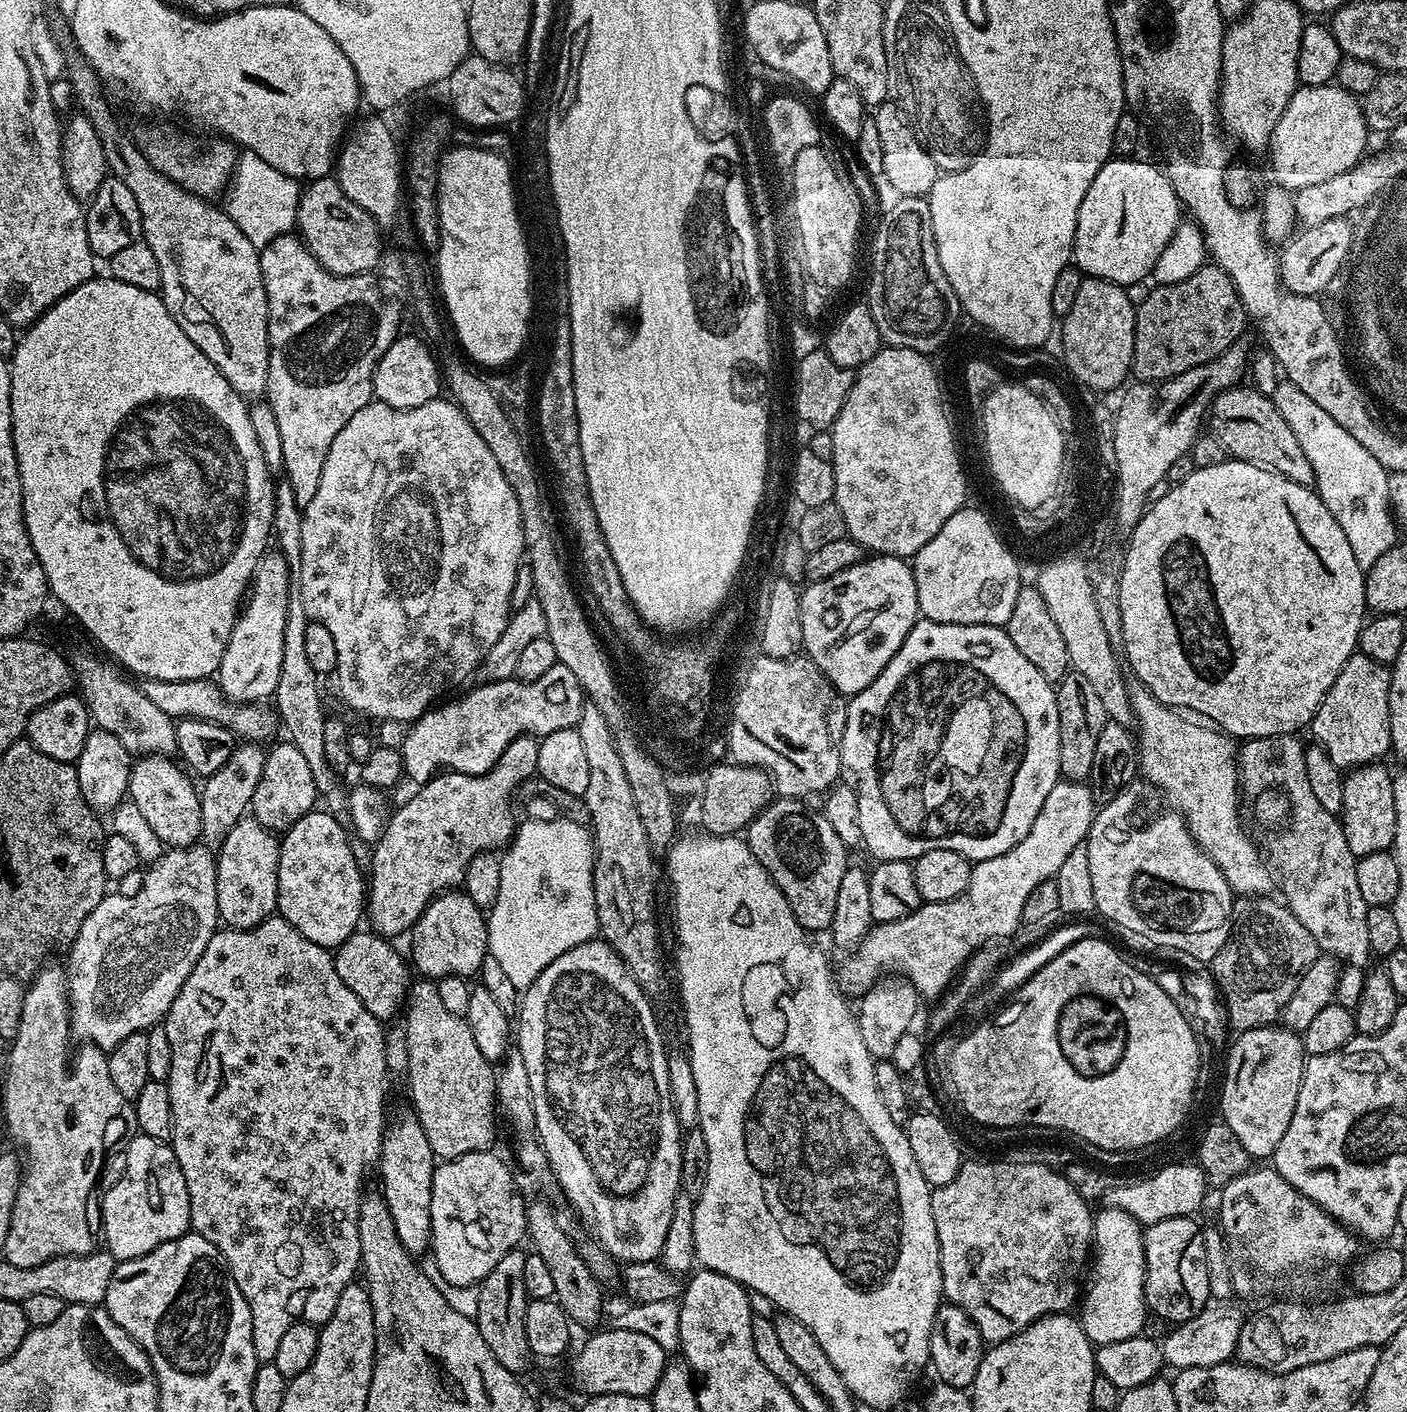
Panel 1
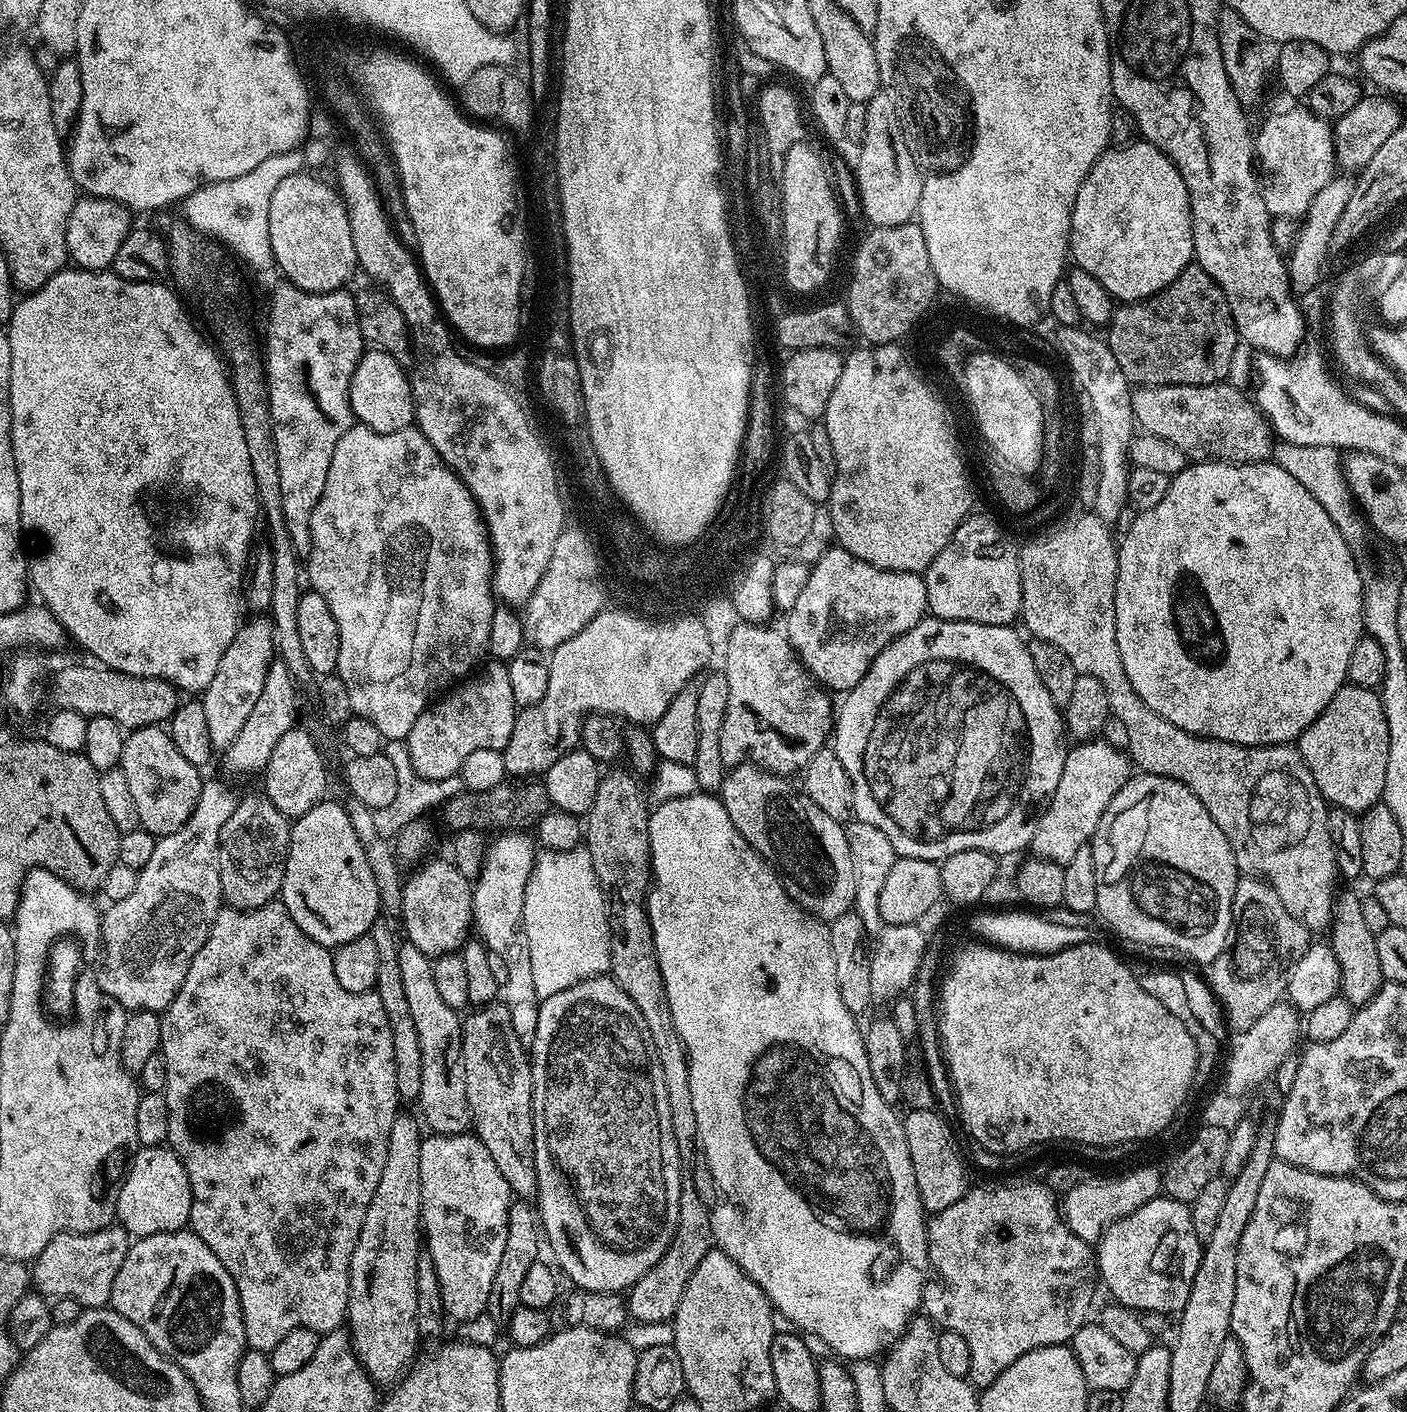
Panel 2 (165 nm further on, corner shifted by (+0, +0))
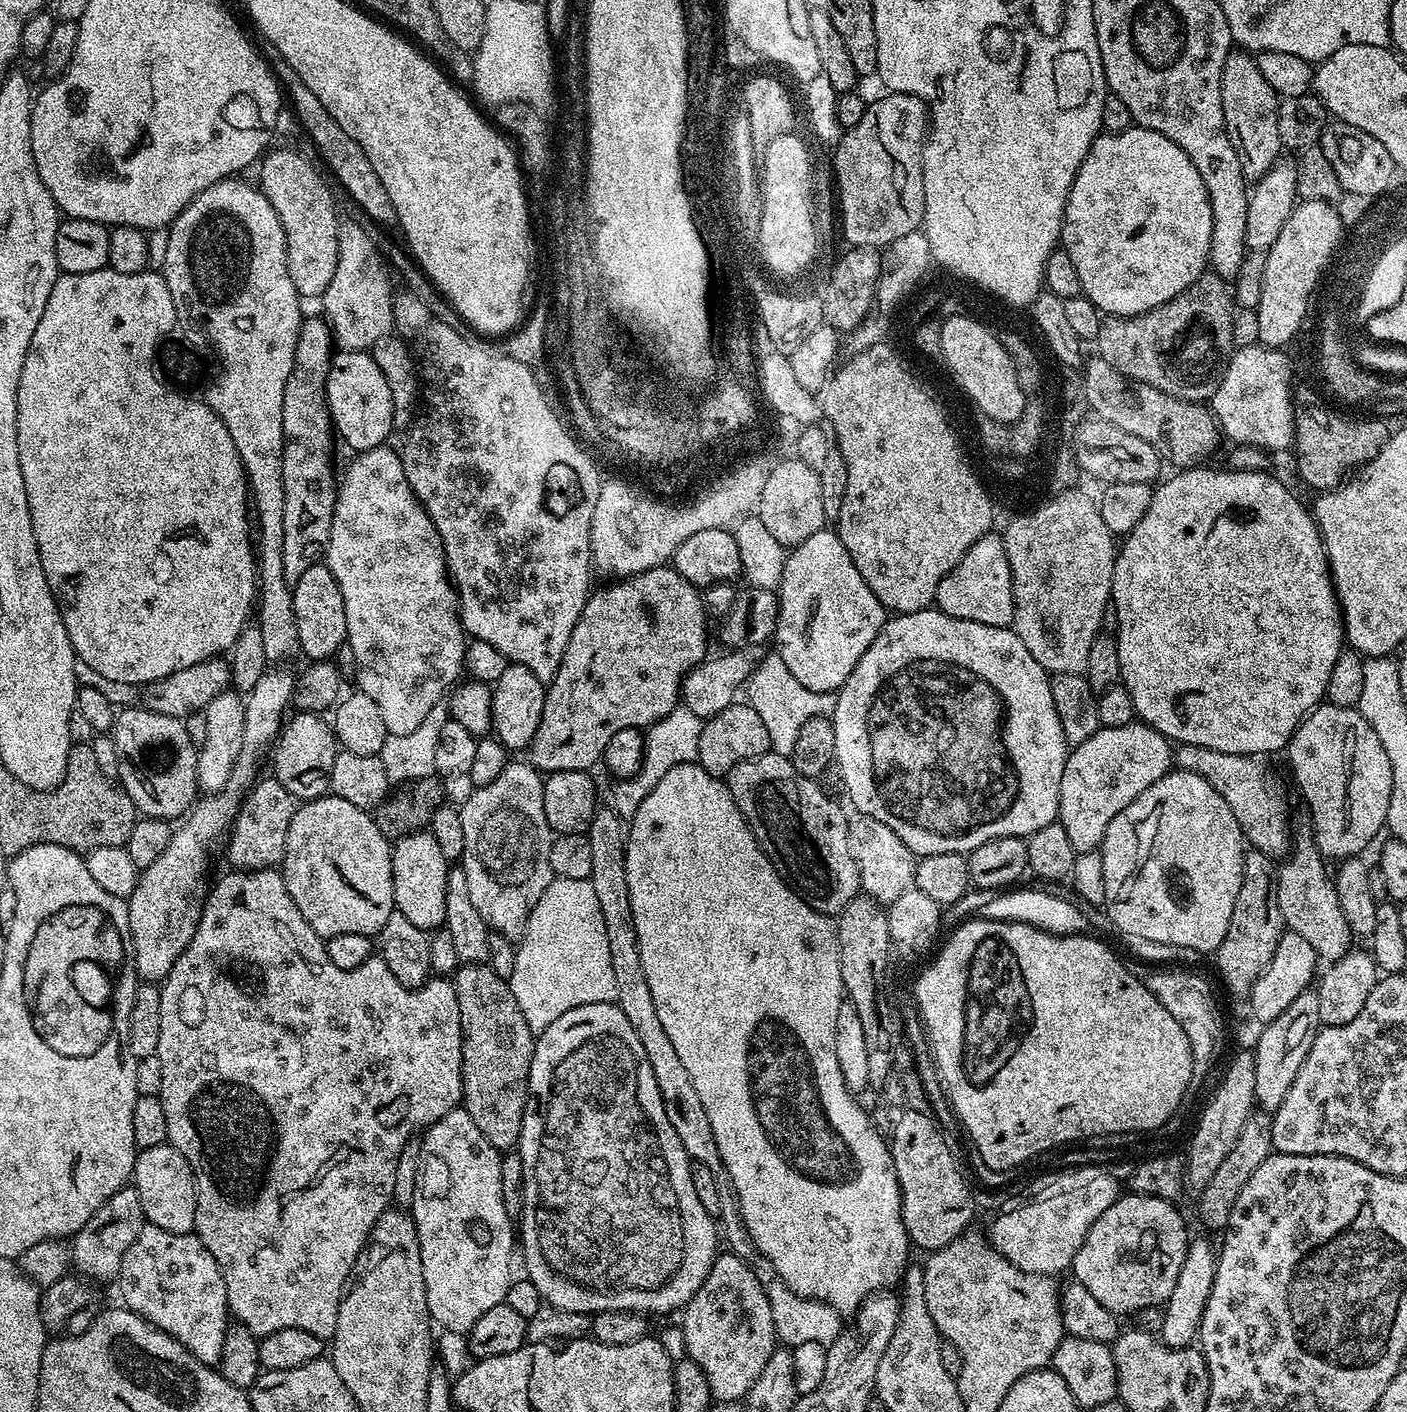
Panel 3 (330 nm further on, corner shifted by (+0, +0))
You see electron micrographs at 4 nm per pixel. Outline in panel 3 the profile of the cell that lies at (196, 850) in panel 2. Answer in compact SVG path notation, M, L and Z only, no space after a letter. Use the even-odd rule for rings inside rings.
M268 668L264 671L245 697L242 750L226 786L221 792L205 795L187 813L183 821L185 824L173 831L170 846L166 846L162 858L158 858L154 866L141 871L134 894L126 901L130 914L132 959L136 962L136 975L141 981L163 981L190 942L202 911L204 879L208 876L208 851L223 832L225 835L231 829L248 789L256 783L256 771L260 768L264 749L269 749L279 735L284 724L284 712L293 701L295 681L295 675L286 670Z

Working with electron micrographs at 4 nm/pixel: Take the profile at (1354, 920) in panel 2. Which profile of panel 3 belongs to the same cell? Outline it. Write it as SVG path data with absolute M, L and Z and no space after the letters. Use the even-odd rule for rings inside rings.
M1315 843L1304 844L1281 868L1274 872L1274 891L1280 916L1284 919L1287 931L1302 934L1310 946L1314 946L1321 961L1341 960L1353 947L1352 928L1338 906L1338 894L1333 877L1324 869L1325 861Z

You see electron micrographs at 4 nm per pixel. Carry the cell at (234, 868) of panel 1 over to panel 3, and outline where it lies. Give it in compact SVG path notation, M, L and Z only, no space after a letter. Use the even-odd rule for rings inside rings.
M275 778L257 779L248 789L235 821L230 829L228 860L233 869L241 872L257 872L259 868L276 868L284 859L286 834L290 830L292 815L298 801L295 796Z

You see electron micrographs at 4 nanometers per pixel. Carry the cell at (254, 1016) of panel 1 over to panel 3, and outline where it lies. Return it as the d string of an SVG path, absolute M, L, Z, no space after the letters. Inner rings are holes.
M259 868L257 872L241 872L228 870L228 873L217 882L207 893L202 904L200 921L190 938L190 942L184 947L184 953L174 962L174 966L168 971L168 975L162 981L160 997L162 998L162 1030L158 1033L158 1046L155 1056L158 1062L162 1062L162 1090L159 1097L162 1102L162 1110L166 1110L166 1130L168 1131L168 1143L179 1150L182 1158L190 1166L196 1183L196 1209L194 1210L194 1234L210 1250L214 1262L218 1262L218 1270L222 1270L222 1278L226 1282L226 1298L228 1299L228 1311L239 1323L245 1324L252 1333L257 1336L269 1336L274 1330L310 1330L318 1339L325 1342L331 1341L336 1333L338 1322L338 1306L340 1297L346 1291L346 1285L353 1275L356 1262L360 1259L360 1253L368 1242L368 1236L372 1233L374 1222L393 1203L392 1191L394 1190L394 1172L397 1169L399 1154L413 1135L412 1127L416 1120L431 1122L441 1118L452 1108L457 1107L464 1098L464 1075L462 1074L462 1026L458 1014L458 998L456 997L456 985L448 978L429 978L418 989L407 988L390 974L390 966L379 955L373 954L362 966L354 970L338 970L334 962L330 962L327 943L321 936L302 918L302 910L294 906L294 898L286 890L286 882L283 875L276 868Z

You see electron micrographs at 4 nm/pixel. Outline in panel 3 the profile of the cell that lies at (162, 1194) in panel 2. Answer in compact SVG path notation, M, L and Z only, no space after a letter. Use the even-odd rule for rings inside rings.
M169 1143L139 1149L131 1183L138 1190L138 1198L142 1198L142 1210L147 1223L170 1230L170 1234L186 1236L193 1231L196 1183L186 1158L182 1158L179 1150Z

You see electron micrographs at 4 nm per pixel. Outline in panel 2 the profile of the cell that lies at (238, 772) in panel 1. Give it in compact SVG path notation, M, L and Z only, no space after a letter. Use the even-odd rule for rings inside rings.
M273 659L272 665L266 670L266 682L262 685L262 695L258 697L254 710L250 710L250 715L242 725L242 731L238 733L238 738L234 738L232 745L225 749L224 762L232 773L263 771L270 760L274 746L278 746L278 738L282 738L286 730L297 727L296 691L298 691L298 685L295 676L290 674L283 660Z

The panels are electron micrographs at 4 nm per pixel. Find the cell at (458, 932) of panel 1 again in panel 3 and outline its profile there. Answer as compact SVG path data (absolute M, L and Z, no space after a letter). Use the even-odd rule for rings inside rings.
M430 830L409 833L392 844L392 903L414 926L431 933L446 918L446 878L450 861L442 854Z

